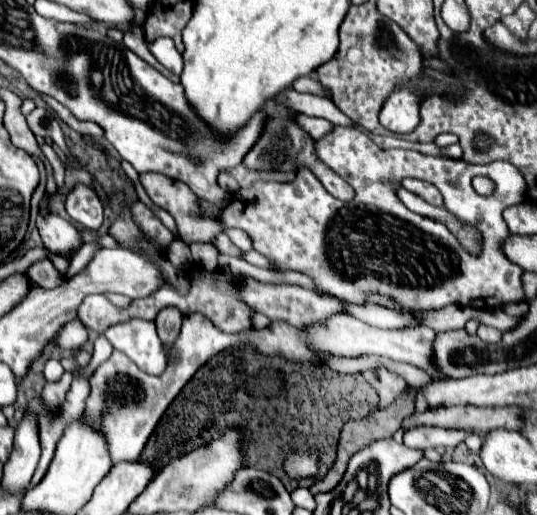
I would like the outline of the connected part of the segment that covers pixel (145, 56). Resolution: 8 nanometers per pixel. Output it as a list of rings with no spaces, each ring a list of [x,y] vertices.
[[[131,25],[129,27],[129,31],[125,31],[125,37],[123,37],[123,43],[133,51],[133,53],[137,53],[143,61],[147,61],[149,65],[153,65],[159,73],[163,73],[167,79],[171,79],[171,81],[179,81],[179,77],[177,75],[173,75],[171,71],[167,71],[153,55],[151,55],[151,51],[147,49],[147,45],[143,43],[143,31],[141,31],[141,27],[137,27],[137,25]]]

